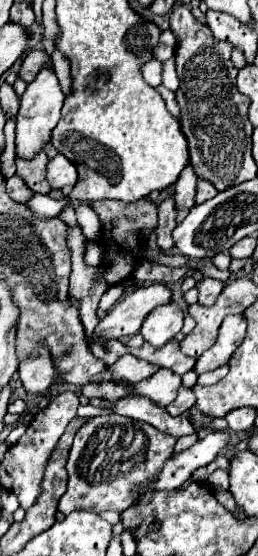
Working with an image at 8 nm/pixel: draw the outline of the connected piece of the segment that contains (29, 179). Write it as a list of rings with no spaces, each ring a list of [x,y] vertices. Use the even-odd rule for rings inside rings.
[[[42,149],[36,157],[32,157],[32,161],[24,159],[24,157],[16,157],[16,167],[18,167],[18,175],[24,179],[24,183],[34,191],[34,193],[48,193],[50,185],[46,181],[46,167],[48,167],[48,155]]]

